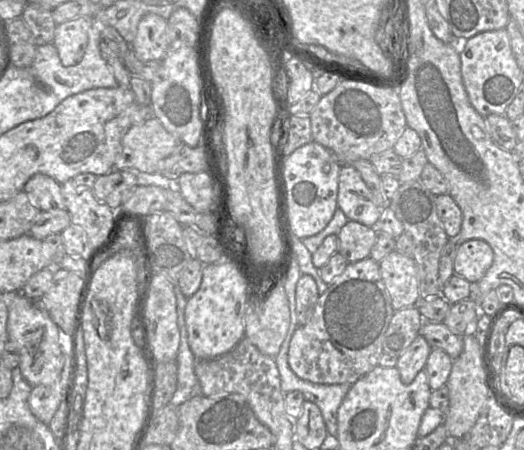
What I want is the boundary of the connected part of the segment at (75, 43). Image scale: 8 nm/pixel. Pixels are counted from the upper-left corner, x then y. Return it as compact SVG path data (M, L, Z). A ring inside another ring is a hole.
M77 17L56 25L52 44L64 66L76 65L81 61L91 26L91 17Z

